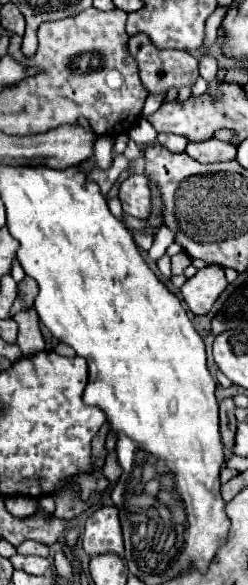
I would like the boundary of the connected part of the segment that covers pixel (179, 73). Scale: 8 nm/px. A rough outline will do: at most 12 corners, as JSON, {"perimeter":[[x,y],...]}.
{"perimeter":[[130,37],[140,81],[150,95],[192,87],[198,61],[188,51],[158,49]]}

